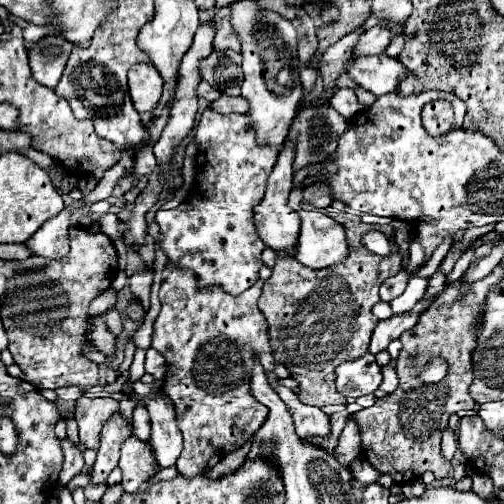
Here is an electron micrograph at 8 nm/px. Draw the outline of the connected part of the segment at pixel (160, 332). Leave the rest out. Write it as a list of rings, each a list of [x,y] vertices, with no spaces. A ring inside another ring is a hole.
[[[174,268],[160,286],[162,310],[154,322],[152,348],[166,358],[168,366],[162,392],[174,402],[176,424],[184,436],[184,450],[176,462],[182,476],[192,478],[202,474],[212,456],[234,452],[248,442],[266,420],[268,408],[248,394],[254,356],[262,360],[270,384],[280,398],[284,398],[294,418],[296,434],[302,440],[330,436],[330,418],[320,408],[302,404],[292,390],[276,384],[278,378],[272,374],[276,362],[268,344],[266,320],[256,306],[262,284],[262,280],[256,280],[252,288],[240,296],[232,296],[216,286],[200,288],[194,272]]]

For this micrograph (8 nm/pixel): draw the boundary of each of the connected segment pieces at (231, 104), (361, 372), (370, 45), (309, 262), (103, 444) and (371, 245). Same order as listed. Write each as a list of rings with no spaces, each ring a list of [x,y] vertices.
[[[220,96],[208,108],[214,110],[214,112],[220,112],[220,114],[230,114],[230,112],[246,114],[248,112],[248,102],[242,96]]]
[[[364,354],[358,360],[348,360],[336,368],[336,388],[346,398],[358,398],[362,394],[372,394],[382,382],[380,366],[374,354]]]
[[[374,26],[370,30],[364,30],[360,34],[360,40],[356,42],[354,50],[352,50],[352,58],[354,56],[372,56],[372,54],[382,54],[384,48],[388,46],[392,34],[380,26]]]
[[[300,210],[302,218],[294,258],[308,268],[328,268],[348,256],[344,228],[318,210]]]
[[[114,412],[114,416],[104,424],[100,434],[100,448],[98,458],[94,462],[92,484],[100,484],[108,478],[108,474],[116,468],[120,458],[122,442],[132,434],[132,424],[122,416],[122,412]]]
[[[370,230],[370,232],[366,232],[366,234],[362,236],[362,244],[364,244],[370,252],[374,252],[374,254],[378,254],[378,256],[388,256],[388,252],[392,252],[392,238],[386,236],[386,234],[380,232],[380,230]]]

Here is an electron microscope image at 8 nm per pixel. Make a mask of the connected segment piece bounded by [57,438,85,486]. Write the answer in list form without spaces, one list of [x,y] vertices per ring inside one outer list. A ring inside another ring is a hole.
[[[68,438],[61,440],[60,444],[62,444],[62,452],[64,452],[64,464],[62,464],[57,484],[66,486],[70,480],[81,473],[85,461],[82,452]]]

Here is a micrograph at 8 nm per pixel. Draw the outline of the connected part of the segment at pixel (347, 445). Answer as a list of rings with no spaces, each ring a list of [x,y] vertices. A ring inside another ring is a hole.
[[[350,416],[346,420],[346,426],[338,438],[338,446],[336,446],[336,460],[342,464],[342,466],[348,466],[354,458],[358,458],[362,452],[360,448],[360,430],[358,430],[358,424],[356,424],[356,418]]]

